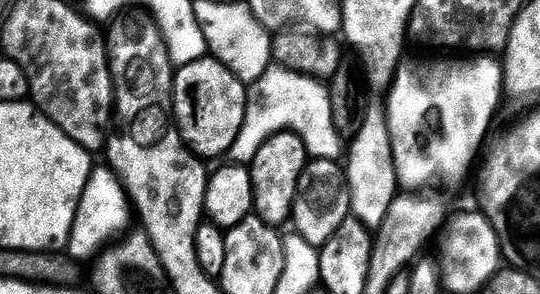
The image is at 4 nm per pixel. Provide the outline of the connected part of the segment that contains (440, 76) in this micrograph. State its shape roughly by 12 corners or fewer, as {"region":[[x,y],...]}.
{"region":[[492,57],[401,62],[386,95],[396,178],[468,175],[505,90]]}

